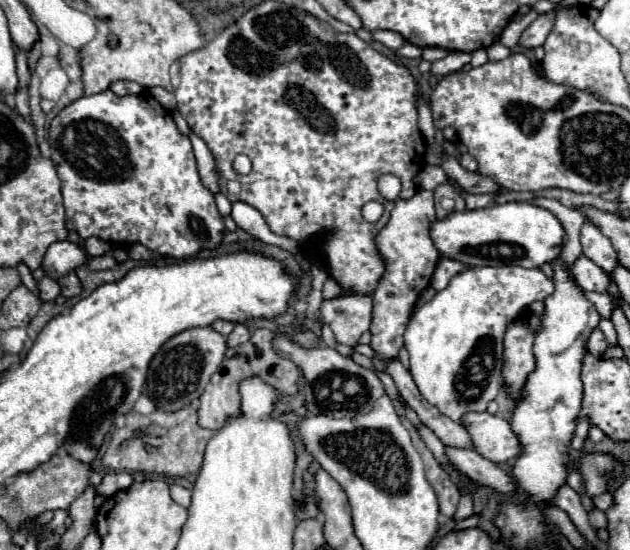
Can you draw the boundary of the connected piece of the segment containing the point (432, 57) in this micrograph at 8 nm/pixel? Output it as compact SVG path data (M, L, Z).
M427 46L427 48L423 50L423 60L435 62L435 60L445 58L447 54L449 54L449 50L441 50L441 48L437 48L437 46Z

